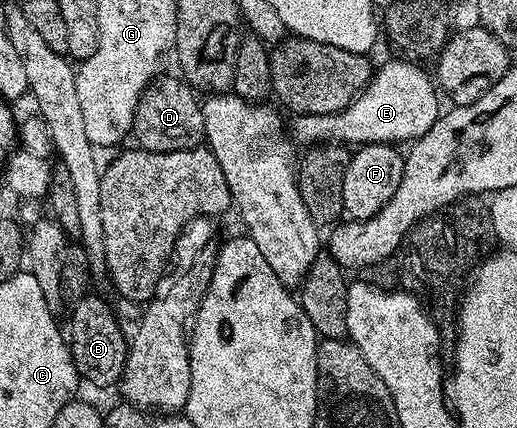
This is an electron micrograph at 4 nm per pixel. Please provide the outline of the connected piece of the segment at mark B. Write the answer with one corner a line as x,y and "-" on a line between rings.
85,296
72,306
70,314
70,334
68,330
68,345
70,355
74,358
74,366
78,369
79,379
83,383
91,382
94,386
110,386
119,381
122,376
122,369
126,367
126,352
128,349
127,335
122,335
123,323
119,321
113,305
106,303
102,298

